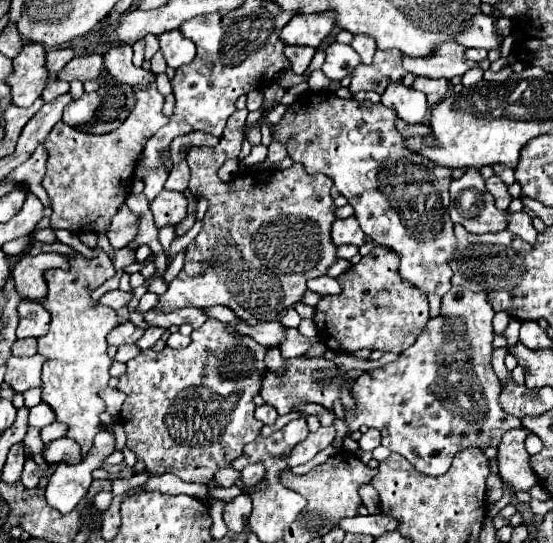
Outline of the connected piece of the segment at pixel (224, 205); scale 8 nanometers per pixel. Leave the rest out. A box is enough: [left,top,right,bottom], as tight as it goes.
[156,142,338,320]

